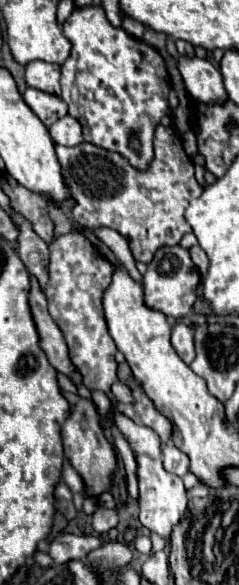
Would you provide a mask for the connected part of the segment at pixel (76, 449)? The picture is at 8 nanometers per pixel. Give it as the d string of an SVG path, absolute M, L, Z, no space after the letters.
M62 391L66 401L70 403L70 415L62 425L62 439L64 439L64 455L72 463L72 467L84 475L84 483L88 483L90 495L100 495L104 491L110 491L112 475L116 469L116 455L112 451L112 445L104 437L104 431L98 423L98 411L96 405L90 399L82 399L80 395Z

